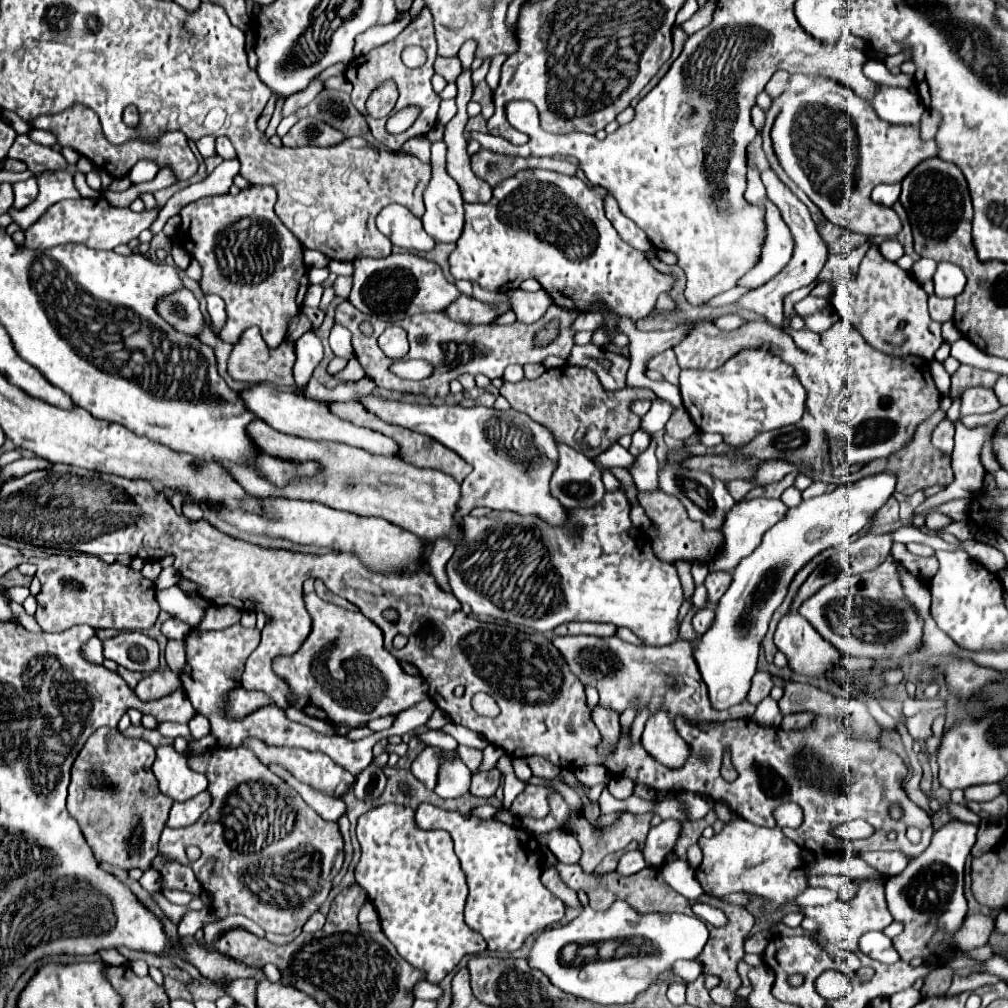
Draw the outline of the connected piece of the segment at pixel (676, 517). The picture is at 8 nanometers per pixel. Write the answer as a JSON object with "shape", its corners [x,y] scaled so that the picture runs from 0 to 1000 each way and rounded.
{"shape":[[[652,483],[650,487],[634,487],[632,491],[636,503],[640,505],[642,513],[648,521],[654,523],[652,535],[648,537],[648,547],[654,555],[658,557],[672,557],[672,555],[682,555],[682,557],[705,557],[711,547],[717,541],[717,531],[711,527],[697,527],[693,517],[686,517],[682,513],[682,507],[678,503],[678,499],[674,495],[670,495],[668,491],[662,491],[656,483]]]}

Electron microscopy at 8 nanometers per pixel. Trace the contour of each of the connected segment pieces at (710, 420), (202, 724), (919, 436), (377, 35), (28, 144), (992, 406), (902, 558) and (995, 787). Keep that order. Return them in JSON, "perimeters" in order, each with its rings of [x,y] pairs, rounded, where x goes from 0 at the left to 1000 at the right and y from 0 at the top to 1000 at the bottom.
{"perimeters":[[[[761,344],[733,348],[709,368],[678,366],[674,374],[678,404],[699,430],[715,430],[719,439],[737,443],[753,430],[791,420],[799,408],[801,388],[793,380],[785,362],[765,352]]],[[[195,709],[193,713],[188,715],[188,725],[189,725],[189,731],[191,733],[199,733],[207,727],[207,715],[203,709]]],[[[930,406],[930,408],[926,410],[926,414],[922,414],[920,418],[916,418],[916,420],[908,426],[904,438],[902,438],[894,447],[882,451],[880,455],[868,455],[868,457],[860,459],[852,469],[842,471],[842,477],[850,477],[850,475],[854,475],[854,473],[858,473],[858,471],[868,471],[868,469],[874,469],[874,467],[878,465],[878,467],[888,467],[888,469],[890,469],[890,487],[896,489],[896,491],[906,491],[908,487],[918,485],[918,483],[924,483],[924,481],[934,481],[934,483],[943,481],[943,479],[945,479],[943,455],[938,453],[938,451],[932,451],[932,449],[924,443],[924,439],[922,439],[922,430],[924,430],[924,428],[932,422],[932,418],[936,418],[936,416],[938,416],[938,408]]],[[[406,11],[400,13],[398,19],[392,19],[390,23],[386,25],[378,25],[378,27],[368,27],[366,31],[362,31],[360,35],[355,35],[352,43],[352,58],[356,55],[362,55],[366,53],[368,49],[372,49],[374,45],[380,45],[384,41],[390,41],[408,21],[408,15]]],[[[27,134],[15,136],[15,142],[8,151],[8,157],[23,160],[29,166],[29,170],[33,170],[35,174],[43,172],[43,170],[66,168],[66,164],[68,164],[66,158],[59,150],[55,150],[51,146],[37,144]]],[[[963,384],[953,394],[953,412],[963,410],[985,410],[991,406],[991,398],[983,386]]],[[[886,539],[884,551],[902,566],[906,568],[916,580],[922,580],[924,572],[930,568],[930,555],[928,553],[908,553],[900,547],[896,539]]],[[[983,777],[983,779],[967,779],[957,783],[957,793],[975,797],[975,795],[985,795],[989,789],[995,787],[993,777]]]]}

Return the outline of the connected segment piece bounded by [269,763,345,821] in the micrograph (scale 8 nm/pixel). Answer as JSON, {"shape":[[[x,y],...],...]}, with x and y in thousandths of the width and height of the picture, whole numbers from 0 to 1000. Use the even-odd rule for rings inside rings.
{"shape":[[[269,757],[267,763],[269,763],[273,769],[277,769],[281,775],[285,775],[285,777],[307,797],[307,801],[313,803],[320,813],[324,813],[324,814],[334,814],[334,813],[342,807],[342,797],[340,797],[340,793],[330,793],[330,791],[324,791],[324,789],[320,789],[320,787],[309,783],[307,779],[295,775],[295,773],[293,773],[287,765],[283,765],[279,759]]]}

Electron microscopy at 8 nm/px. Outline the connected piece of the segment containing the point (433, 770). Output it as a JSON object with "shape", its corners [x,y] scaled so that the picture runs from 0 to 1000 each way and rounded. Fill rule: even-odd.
{"shape":[[[424,739],[414,753],[408,757],[408,767],[426,783],[432,783],[432,777],[436,773],[436,751],[434,749],[453,749],[453,745],[441,745],[438,741]]]}

